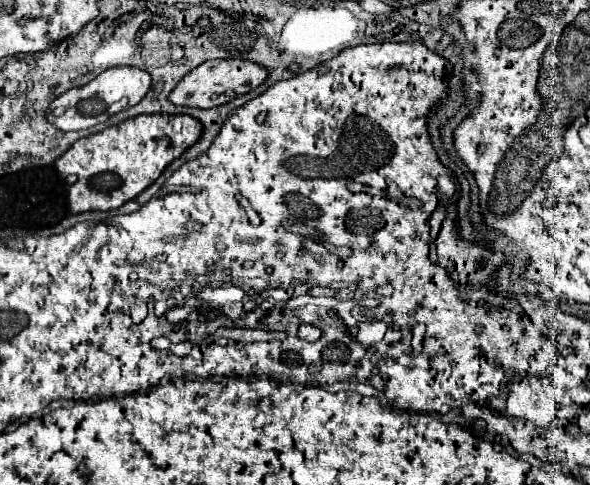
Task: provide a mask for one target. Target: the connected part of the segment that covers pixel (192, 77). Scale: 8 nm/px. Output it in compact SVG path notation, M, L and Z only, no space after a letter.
M206 60L204 64L190 70L170 92L170 102L174 106L190 108L214 108L226 104L242 94L248 94L266 78L266 70L248 60Z

